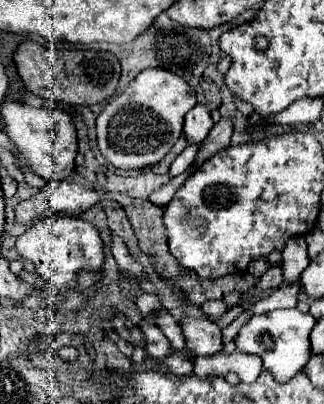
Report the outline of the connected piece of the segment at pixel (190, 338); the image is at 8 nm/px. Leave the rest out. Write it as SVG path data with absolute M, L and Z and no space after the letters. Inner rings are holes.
M183 318L181 322L181 330L183 330L183 338L185 338L185 346L199 354L211 356L221 352L221 330L219 326L215 326L211 320L207 318Z

